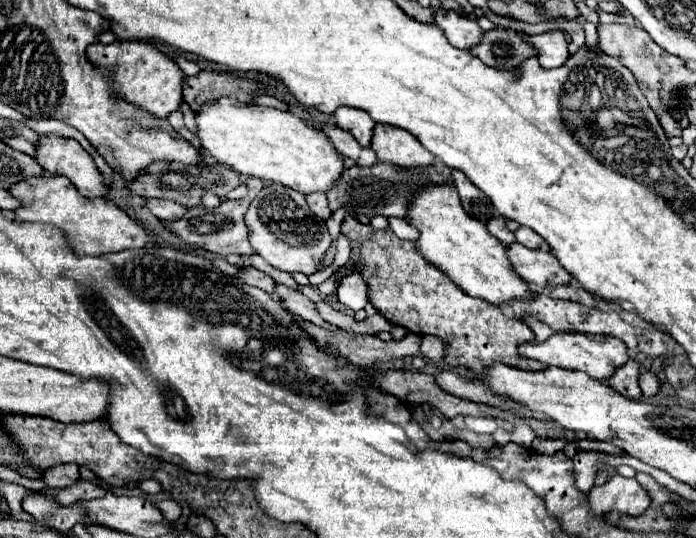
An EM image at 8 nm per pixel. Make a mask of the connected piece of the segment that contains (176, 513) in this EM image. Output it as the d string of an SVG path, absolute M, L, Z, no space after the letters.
M162 500L162 502L158 502L156 506L160 506L160 512L162 512L164 516L168 516L170 522L176 522L176 520L182 516L182 508L180 508L180 504L174 502L174 500Z

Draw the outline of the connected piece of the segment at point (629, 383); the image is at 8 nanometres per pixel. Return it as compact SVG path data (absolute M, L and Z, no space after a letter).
M628 360L626 364L618 366L618 370L608 378L608 384L622 396L638 398L642 394L638 386L638 376L640 376L640 364L636 360Z

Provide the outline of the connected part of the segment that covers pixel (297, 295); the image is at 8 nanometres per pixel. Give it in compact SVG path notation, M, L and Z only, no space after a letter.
M276 284L274 292L286 302L286 306L288 306L290 312L294 312L294 314L298 314L298 316L302 316L302 318L306 318L306 320L310 320L314 324L320 324L320 326L326 324L320 318L320 314L314 310L314 302L310 298L306 298L302 292L298 292L294 288L288 288L284 284Z

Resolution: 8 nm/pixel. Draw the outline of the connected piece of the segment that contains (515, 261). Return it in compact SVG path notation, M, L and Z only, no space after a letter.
M512 242L506 246L506 254L514 272L522 280L538 288L568 284L572 280L572 276L560 266L556 256L550 252L530 250L526 246L520 246L518 242Z

